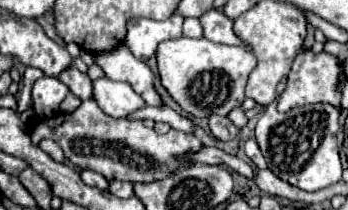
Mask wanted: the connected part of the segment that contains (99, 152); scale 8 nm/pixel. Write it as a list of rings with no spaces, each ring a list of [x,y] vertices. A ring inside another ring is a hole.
[[[85,99],[73,113],[59,113],[51,119],[39,121],[31,129],[31,139],[37,145],[41,139],[53,139],[79,169],[93,169],[105,179],[119,179],[129,183],[153,183],[171,177],[181,167],[191,165],[187,155],[197,153],[203,145],[195,135],[171,129],[165,135],[157,135],[147,129],[143,121],[127,121],[105,115],[93,99]]]

